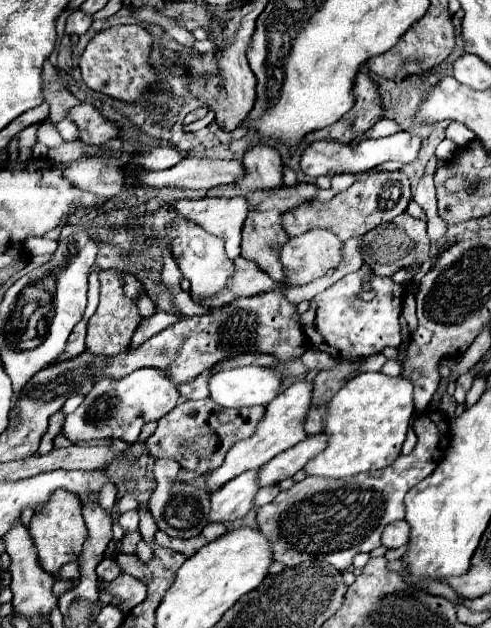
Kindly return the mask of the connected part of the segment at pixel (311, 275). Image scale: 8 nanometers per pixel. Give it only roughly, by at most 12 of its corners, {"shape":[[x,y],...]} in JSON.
{"shape":[[327,229],[289,239],[283,285],[305,285],[339,265],[343,243]]}

